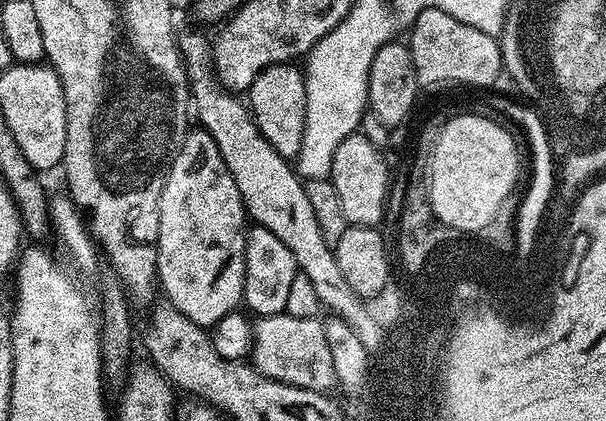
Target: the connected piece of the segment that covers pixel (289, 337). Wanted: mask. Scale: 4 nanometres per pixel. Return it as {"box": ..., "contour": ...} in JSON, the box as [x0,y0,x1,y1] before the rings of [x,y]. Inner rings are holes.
{"box":[250,314,337,393],"contour":[[[287,314],[259,317],[252,325],[250,363],[266,378],[274,378],[290,386],[323,393],[332,390],[328,388],[337,387],[330,345],[319,319],[294,318]]]}

